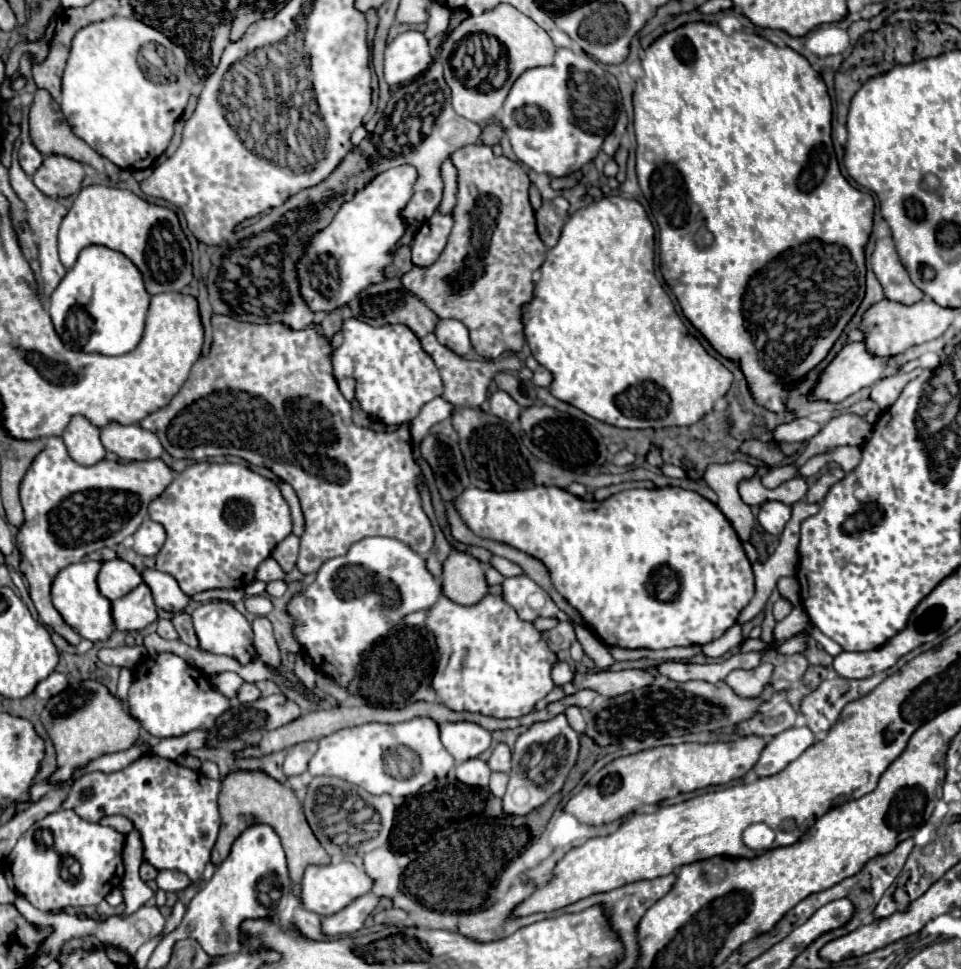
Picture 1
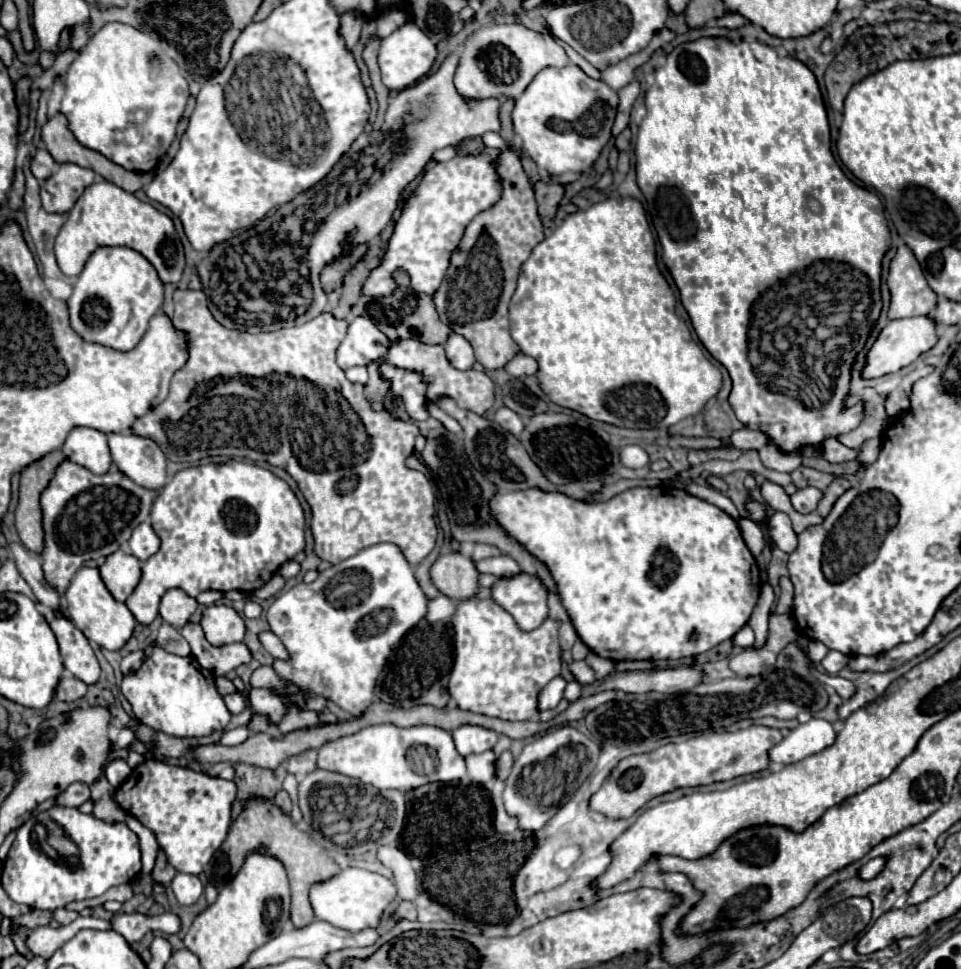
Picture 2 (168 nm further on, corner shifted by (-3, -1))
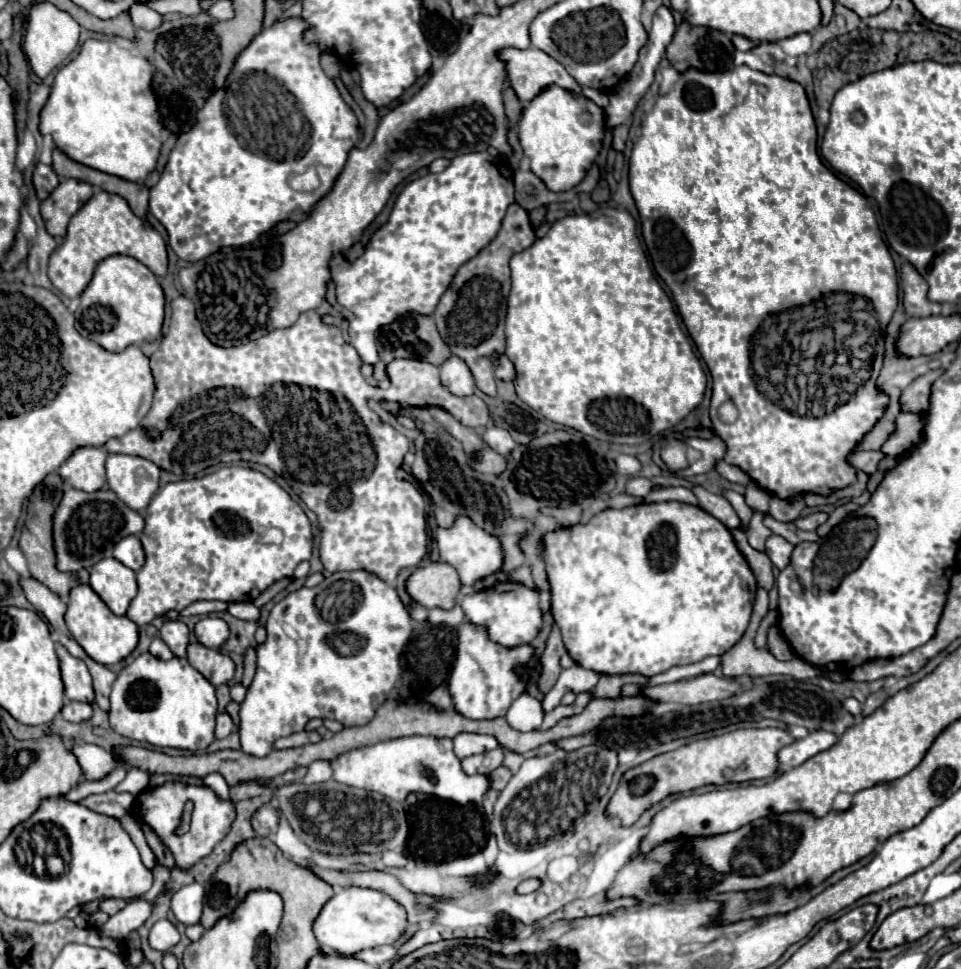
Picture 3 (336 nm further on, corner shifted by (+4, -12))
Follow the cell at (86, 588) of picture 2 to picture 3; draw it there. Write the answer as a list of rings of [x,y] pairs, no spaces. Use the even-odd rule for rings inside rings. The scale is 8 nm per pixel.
[[[78,585],[70,591],[68,611],[66,611],[66,625],[82,645],[82,649],[102,665],[114,665],[126,659],[134,647],[138,645],[138,625],[128,617],[114,615],[106,603],[92,591],[90,585]]]

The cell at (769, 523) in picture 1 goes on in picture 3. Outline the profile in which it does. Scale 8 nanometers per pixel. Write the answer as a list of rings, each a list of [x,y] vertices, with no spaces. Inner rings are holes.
[[[770,535],[768,541],[766,541],[766,555],[770,557],[770,561],[772,561],[778,569],[784,569],[784,567],[790,563],[792,551],[794,551],[794,545],[788,543],[784,537]]]

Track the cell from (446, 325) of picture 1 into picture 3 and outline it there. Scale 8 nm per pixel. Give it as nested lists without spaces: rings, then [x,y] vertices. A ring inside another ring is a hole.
[[[452,355],[440,367],[440,379],[442,379],[442,385],[448,391],[452,391],[452,395],[456,395],[456,397],[468,397],[476,391],[476,385],[474,385],[468,365],[456,355]]]

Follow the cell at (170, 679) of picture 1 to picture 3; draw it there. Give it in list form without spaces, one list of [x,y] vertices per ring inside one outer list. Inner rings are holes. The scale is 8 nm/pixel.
[[[142,653],[134,663],[126,665],[114,681],[110,693],[110,723],[116,733],[146,741],[152,747],[206,749],[214,741],[218,707],[214,693],[214,685],[210,685],[186,659],[174,657],[162,661],[150,653]]]

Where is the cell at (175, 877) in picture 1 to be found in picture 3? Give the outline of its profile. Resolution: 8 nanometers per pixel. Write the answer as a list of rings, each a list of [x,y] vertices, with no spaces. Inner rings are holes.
[[[192,883],[176,891],[172,895],[172,911],[176,919],[184,925],[200,923],[202,899],[204,899],[204,887],[200,883]]]

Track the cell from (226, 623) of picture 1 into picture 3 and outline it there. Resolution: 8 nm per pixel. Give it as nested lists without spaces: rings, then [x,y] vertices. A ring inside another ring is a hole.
[[[204,617],[194,627],[196,639],[206,647],[220,647],[228,639],[228,625],[220,617]]]

